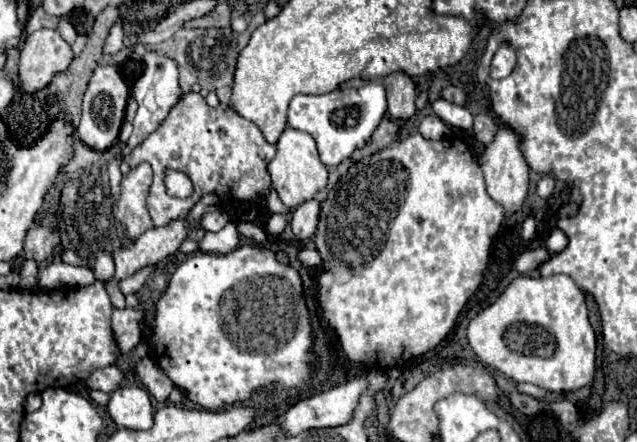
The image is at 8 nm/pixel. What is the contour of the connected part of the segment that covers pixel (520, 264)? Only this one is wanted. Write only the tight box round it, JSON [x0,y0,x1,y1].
[514,247,550,273]

